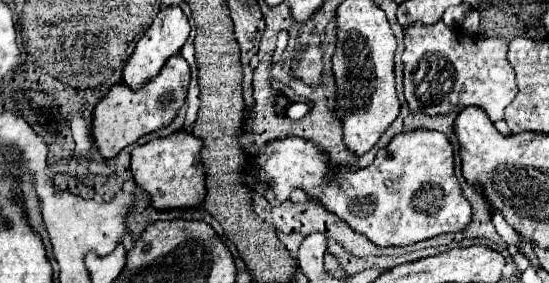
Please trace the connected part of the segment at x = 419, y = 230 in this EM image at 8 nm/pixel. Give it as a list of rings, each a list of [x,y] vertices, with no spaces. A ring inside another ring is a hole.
[[[428,129],[398,133],[384,149],[376,153],[374,163],[368,165],[366,169],[354,169],[354,171],[340,169],[330,179],[328,179],[328,173],[330,173],[328,159],[314,143],[308,143],[300,137],[284,137],[270,143],[260,153],[256,153],[256,157],[248,167],[246,183],[252,185],[260,195],[264,195],[270,205],[280,205],[290,197],[292,189],[300,187],[308,193],[312,201],[318,201],[328,211],[336,213],[354,231],[366,235],[378,247],[390,247],[390,245],[406,247],[444,233],[458,233],[458,231],[464,231],[472,221],[472,205],[462,195],[460,183],[454,177],[454,151],[444,133],[428,131]]]

